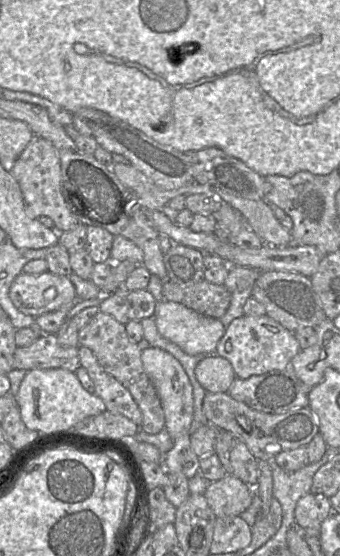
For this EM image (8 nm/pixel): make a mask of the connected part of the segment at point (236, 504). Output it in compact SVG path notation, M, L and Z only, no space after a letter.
M229 474L210 482L204 492L216 517L241 515L251 505L254 496L253 487Z

